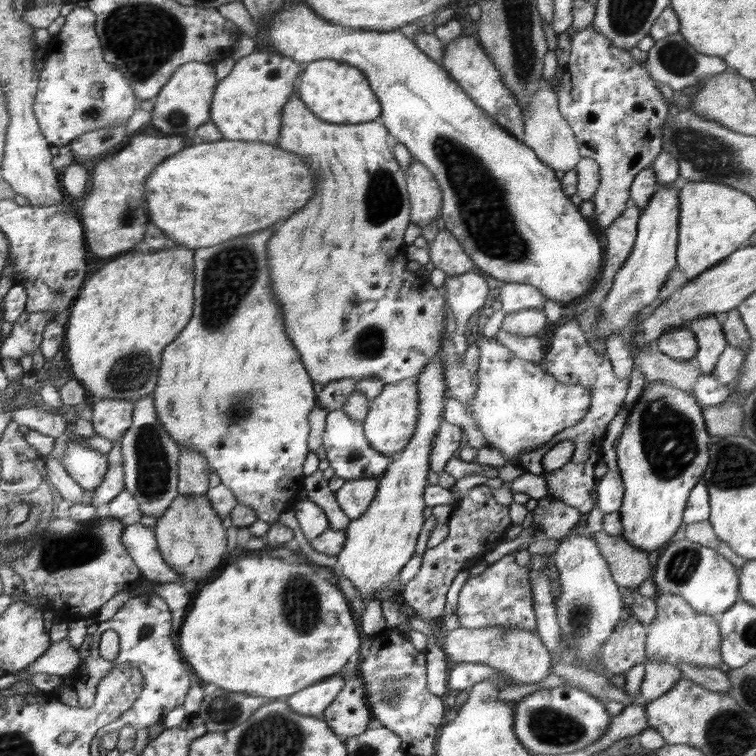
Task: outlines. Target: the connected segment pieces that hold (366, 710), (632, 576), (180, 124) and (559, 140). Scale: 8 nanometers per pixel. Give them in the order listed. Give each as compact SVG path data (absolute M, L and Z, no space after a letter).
M361 676L348 679L330 706L320 715L327 725L345 741L349 736L362 734L373 719Z
M602 530L592 533L591 537L598 542L599 550L610 564L617 585L630 592L652 576L652 566L645 550L632 546L621 535L609 535Z
M194 61L181 66L171 81L163 88L160 97L154 100L152 123L169 135L193 133L199 126L210 121L211 100L218 88L216 84L218 84L218 80L216 80L212 64Z
M543 75L541 82L539 82L538 91L534 93L534 97L527 104L527 112L523 112L525 135L522 141L536 153L536 156L546 166L554 170L568 172L568 169L575 168L581 156L575 134L559 111L558 98L556 86L547 82L546 77Z

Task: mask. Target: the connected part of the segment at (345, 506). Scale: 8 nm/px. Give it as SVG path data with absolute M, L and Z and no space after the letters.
M360 478L347 480L336 492L335 497L340 508L354 520L363 516L371 502L375 500L379 488L379 479Z

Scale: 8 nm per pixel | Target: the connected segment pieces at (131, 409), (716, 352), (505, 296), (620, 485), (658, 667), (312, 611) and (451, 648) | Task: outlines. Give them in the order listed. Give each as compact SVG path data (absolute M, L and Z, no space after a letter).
M105 398L94 403L93 423L98 435L113 443L128 433L134 422L137 403L121 398Z
M712 315L695 318L687 324L686 328L695 332L699 342L699 350L694 360L700 372L710 375L712 370L716 370L719 358L728 346L726 332L723 331L717 318Z
M505 282L500 290L500 302L506 313L514 313L520 310L542 311L546 298L535 286Z
M609 469L601 476L599 488L596 489L596 502L602 514L619 512L626 496L626 486L619 469Z
M648 661L645 663L645 675L641 684L638 702L644 705L663 696L674 688L682 678L682 671L672 663Z
M264 554L264 556L247 555L246 558L226 566L226 570L216 580L212 580L208 586L204 586L200 590L200 602L196 598L196 612L192 610L190 620L185 622L181 631L180 648L194 673L194 677L198 676L204 682L216 682L216 684L220 684L220 688L226 688L226 690L232 690L232 692L246 692L246 694L256 694L256 696L262 696L266 700L272 700L272 698L280 698L280 696L292 696L294 692L300 692L304 688L312 686L312 684L315 685L318 680L336 674L344 664L348 664L350 656L356 654L358 648L360 648L360 634L356 630L352 612L346 604L344 594L334 584L330 584L329 580L318 578L316 574L312 576L312 569L314 568L310 568L310 564L306 563L305 559L304 563L288 564L280 558L272 558L269 554Z
M461 626L446 631L444 638L440 640L440 646L448 660L452 660L456 665L463 662L481 662L518 682L528 684L541 684L541 680L548 676L552 661L540 635L536 631L520 627L507 629L503 626L493 626L477 629Z

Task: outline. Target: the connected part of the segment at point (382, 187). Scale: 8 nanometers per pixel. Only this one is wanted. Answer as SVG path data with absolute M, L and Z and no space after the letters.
M292 94L292 102L288 106L284 105L284 134L279 134L280 142L277 145L284 150L300 154L300 158L308 158L309 167L316 174L315 196L309 200L305 208L299 210L296 218L290 218L284 222L267 242L267 262L272 270L271 290L276 294L276 300L280 302L280 311L284 315L284 324L287 326L288 339L292 340L295 348L302 356L307 374L316 379L320 384L328 384L333 380L343 378L355 378L356 380L365 378L378 378L386 385L408 378L416 377L422 373L426 364L434 359L434 355L440 349L440 333L444 331L444 315L446 315L446 299L443 294L438 294L436 290L420 290L422 282L416 274L410 274L406 268L406 260L400 260L400 266L396 264L396 258L400 256L400 248L404 244L404 232L406 226L410 224L410 203L409 194L406 192L406 182L404 182L404 170L398 165L398 161L388 149L387 127L381 118L375 121L358 124L334 124L316 116L312 110L306 106L305 102L298 98L297 94Z

